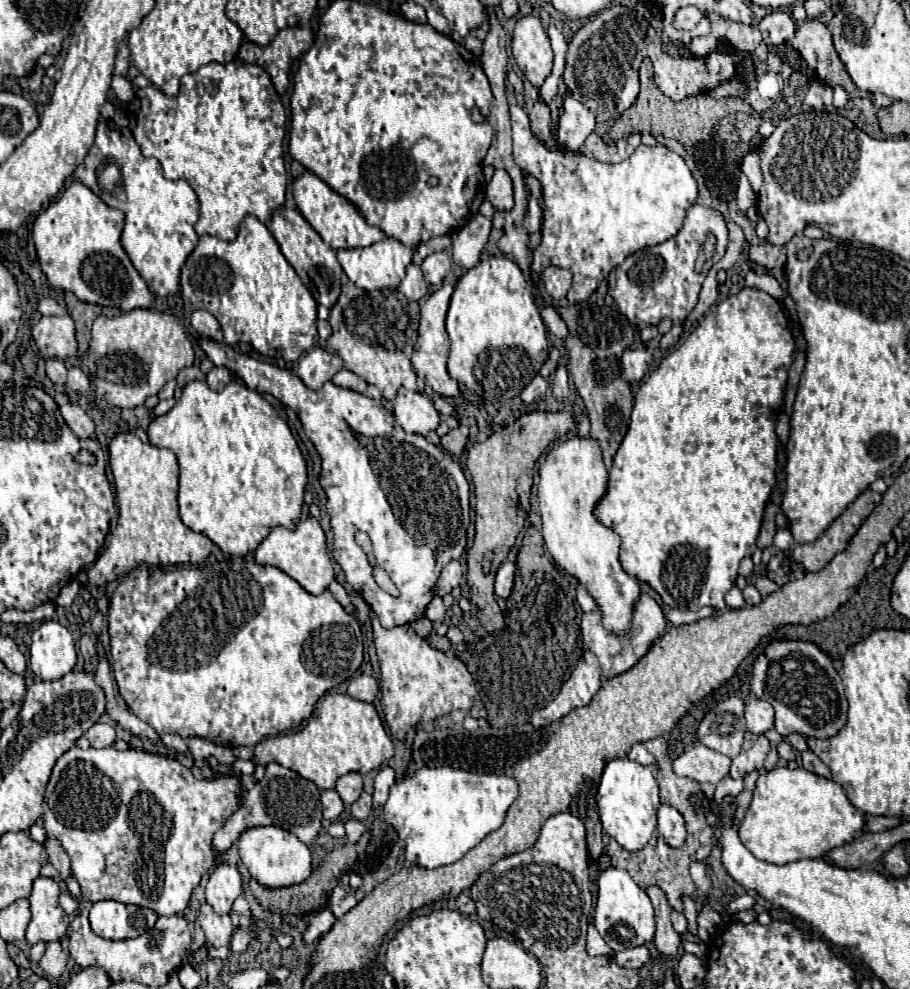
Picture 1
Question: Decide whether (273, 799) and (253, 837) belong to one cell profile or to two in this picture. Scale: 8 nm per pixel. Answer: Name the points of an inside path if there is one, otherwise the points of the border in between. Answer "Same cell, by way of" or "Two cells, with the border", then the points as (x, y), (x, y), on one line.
Two cells, with the border (236, 844), (239, 835), (249, 827), (274, 825), (290, 831), (309, 846)

